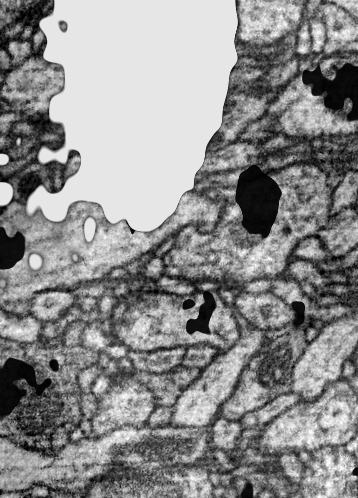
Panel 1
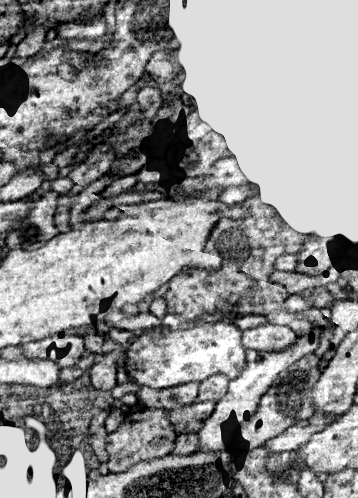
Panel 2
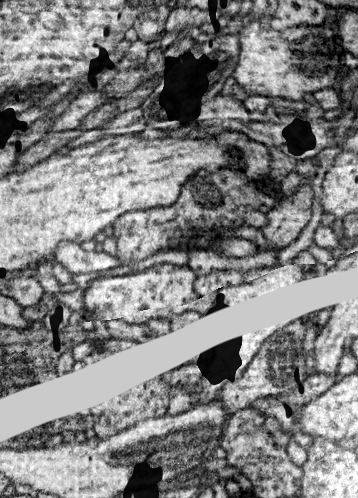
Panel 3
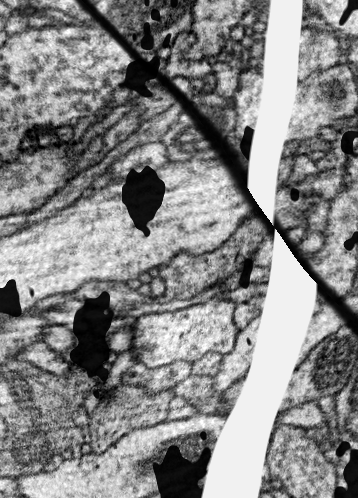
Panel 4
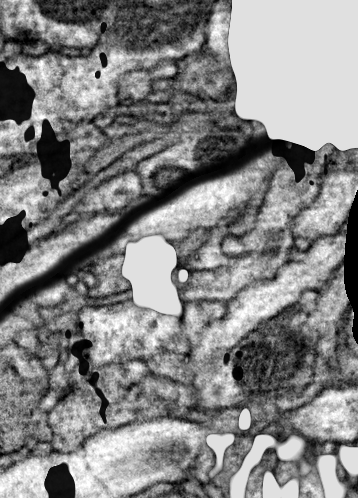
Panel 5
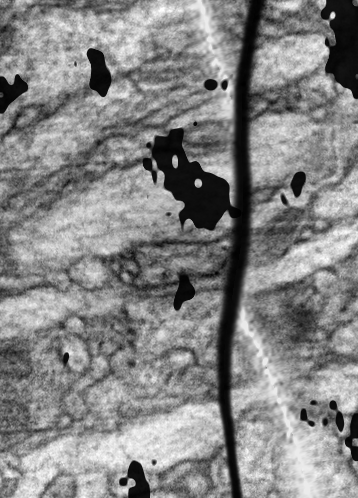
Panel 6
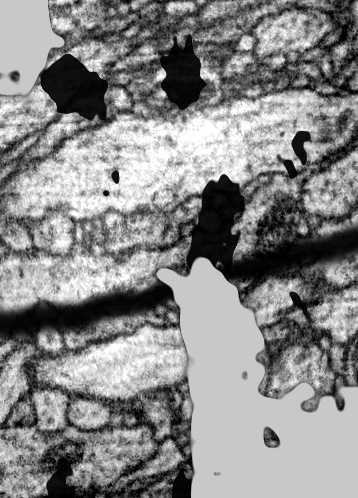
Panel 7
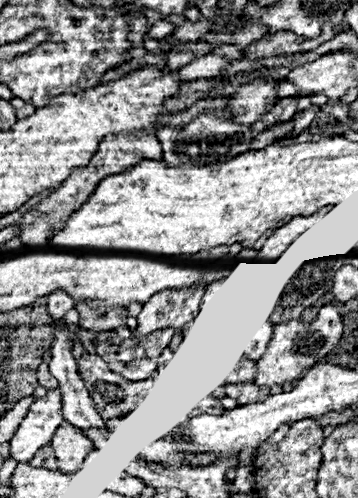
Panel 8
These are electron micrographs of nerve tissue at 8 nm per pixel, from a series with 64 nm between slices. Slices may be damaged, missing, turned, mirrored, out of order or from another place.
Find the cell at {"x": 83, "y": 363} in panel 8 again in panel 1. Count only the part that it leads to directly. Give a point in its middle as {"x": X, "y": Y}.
{"x": 128, "y": 403}

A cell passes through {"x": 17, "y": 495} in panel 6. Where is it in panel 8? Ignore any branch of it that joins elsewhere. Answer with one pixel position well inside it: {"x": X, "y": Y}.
{"x": 45, "y": 416}

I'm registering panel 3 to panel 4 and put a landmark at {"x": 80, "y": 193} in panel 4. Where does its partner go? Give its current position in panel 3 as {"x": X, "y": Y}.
{"x": 48, "y": 152}

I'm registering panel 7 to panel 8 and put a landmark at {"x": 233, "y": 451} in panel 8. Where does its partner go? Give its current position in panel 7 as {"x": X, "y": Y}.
{"x": 179, "y": 370}

